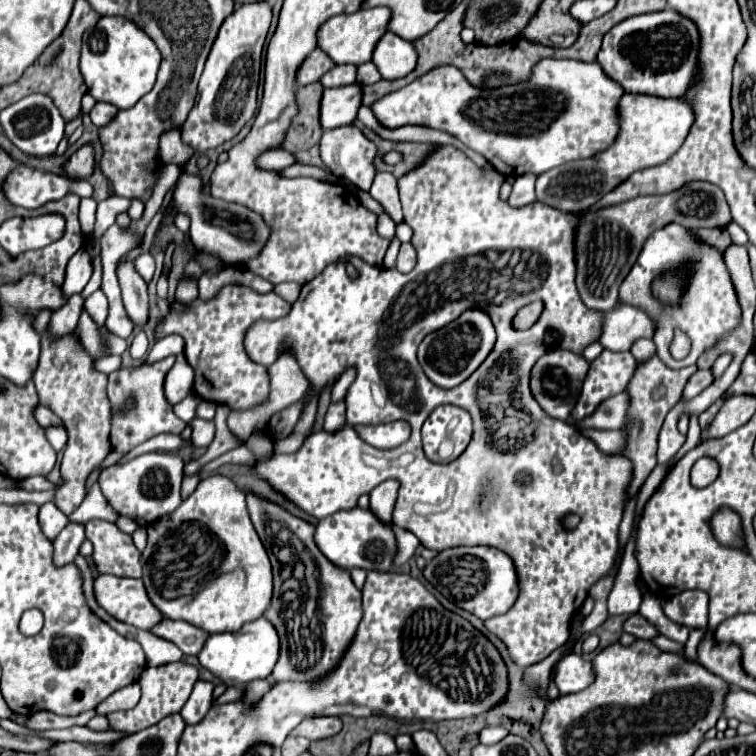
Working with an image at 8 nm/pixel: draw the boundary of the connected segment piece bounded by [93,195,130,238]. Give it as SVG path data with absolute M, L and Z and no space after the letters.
M117 195L107 197L107 199L98 203L93 236L100 238L115 223L117 215L127 212L129 207L130 199Z

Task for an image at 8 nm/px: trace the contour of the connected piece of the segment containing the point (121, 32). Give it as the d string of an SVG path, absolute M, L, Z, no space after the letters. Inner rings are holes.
M101 17L93 29L83 33L79 71L89 95L96 101L111 103L117 109L129 109L129 105L135 105L153 89L159 63L161 53L157 45L143 29L125 17Z

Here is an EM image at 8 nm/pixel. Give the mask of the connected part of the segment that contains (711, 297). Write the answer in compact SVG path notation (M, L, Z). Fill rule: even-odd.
M671 223L655 231L645 241L638 256L637 265L633 265L631 273L627 275L627 281L621 283L619 295L621 295L623 303L631 303L635 307L641 307L655 321L653 341L657 347L657 355L671 369L681 369L681 367L695 363L697 357L705 349L709 349L723 333L731 331L741 319L741 307L739 307L739 301L737 301L737 295L735 295L735 289L731 283L729 271L725 267L723 255L715 249L709 249L701 241L697 241L697 237L693 237L690 230L684 229L677 223ZM683 267L691 269L691 277L689 277L689 285L687 285L681 305L677 309L673 309L673 307L669 309L669 307L659 305L657 299L651 295L653 277L657 273L667 273L667 271L675 271L675 269L683 269ZM675 327L683 329L683 333L691 339L691 351L681 361L675 361L669 353L669 345L673 341Z

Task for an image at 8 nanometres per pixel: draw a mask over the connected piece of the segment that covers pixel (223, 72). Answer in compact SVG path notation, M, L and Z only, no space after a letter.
M257 1L241 5L223 21L199 81L197 103L193 105L185 125L181 127L183 141L191 145L195 151L203 153L207 151L207 147L223 145L225 141L239 135L245 123L255 115L255 95L261 73L261 51L271 27L271 17L273 11L269 1Z

